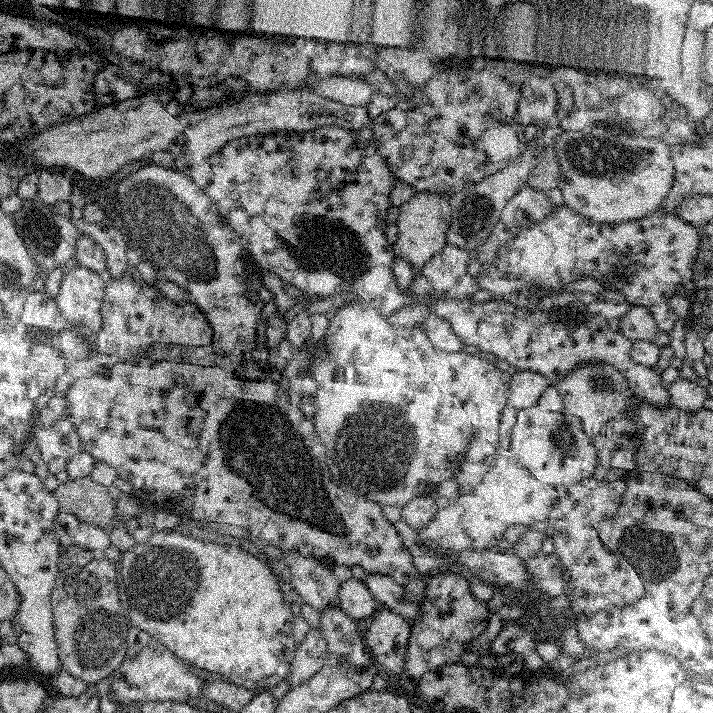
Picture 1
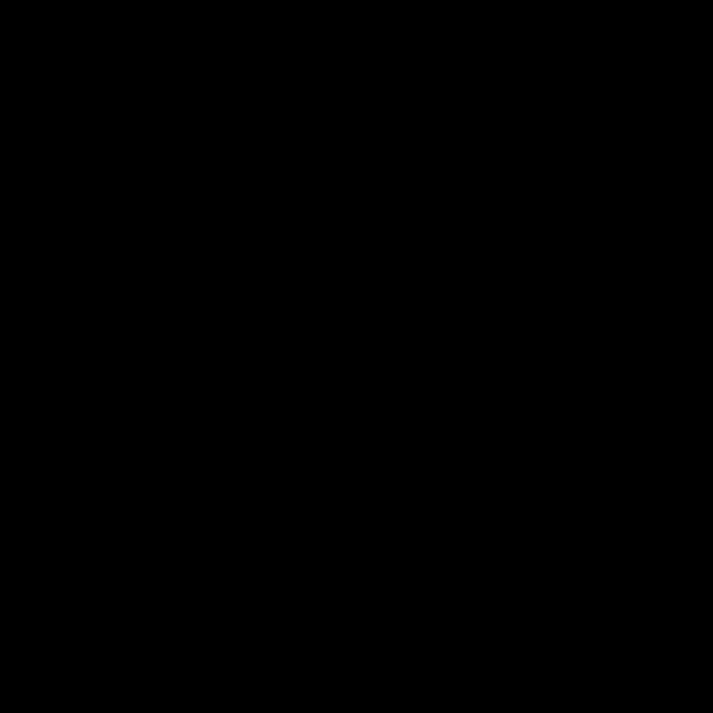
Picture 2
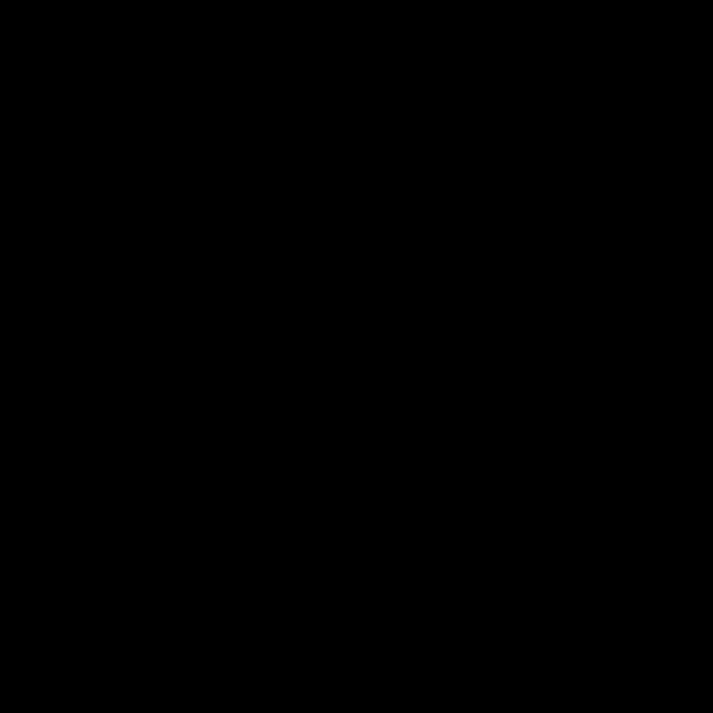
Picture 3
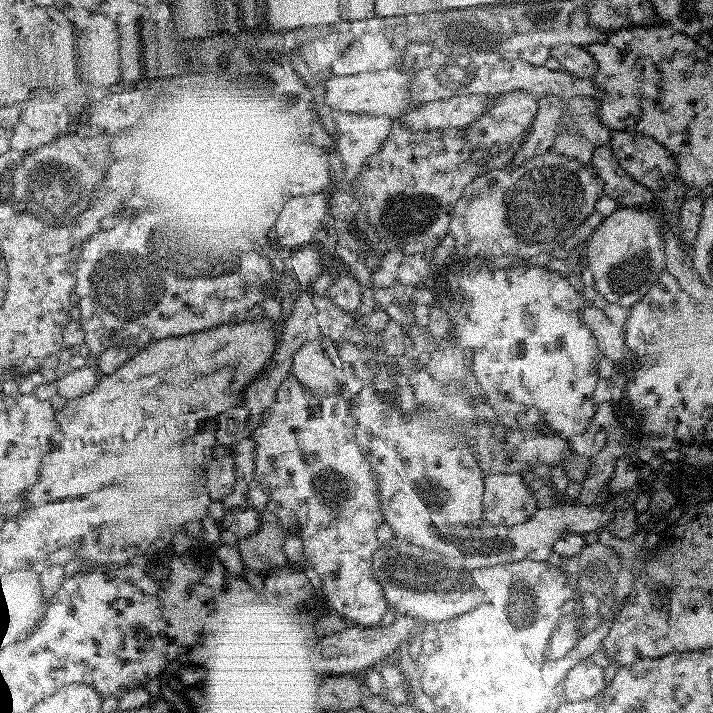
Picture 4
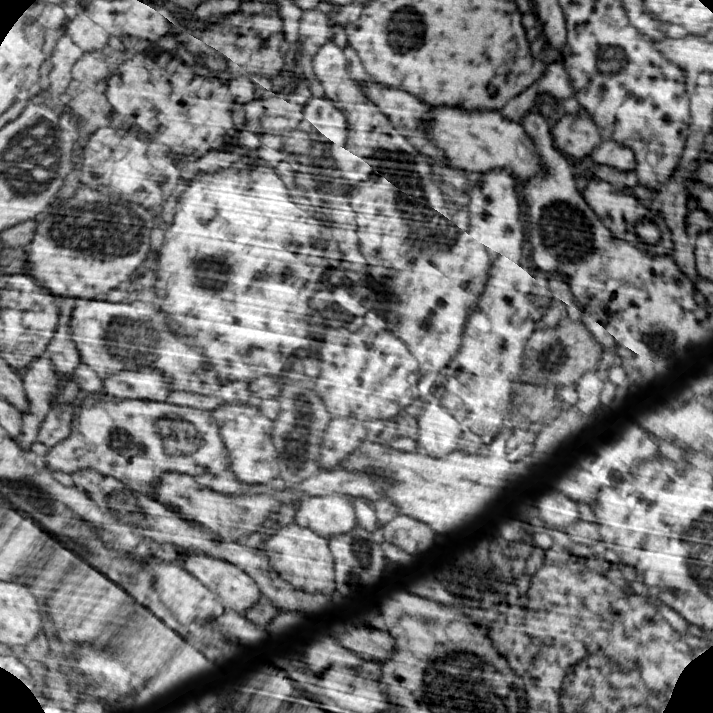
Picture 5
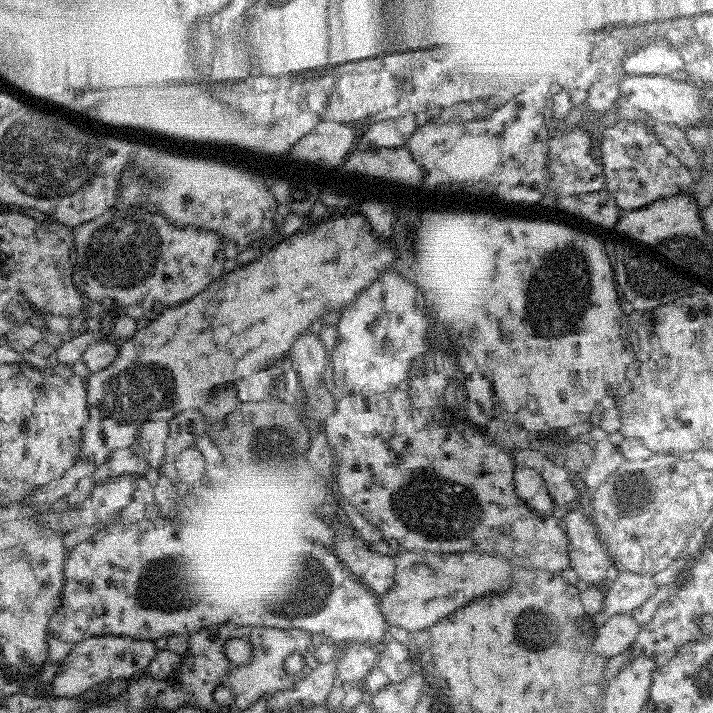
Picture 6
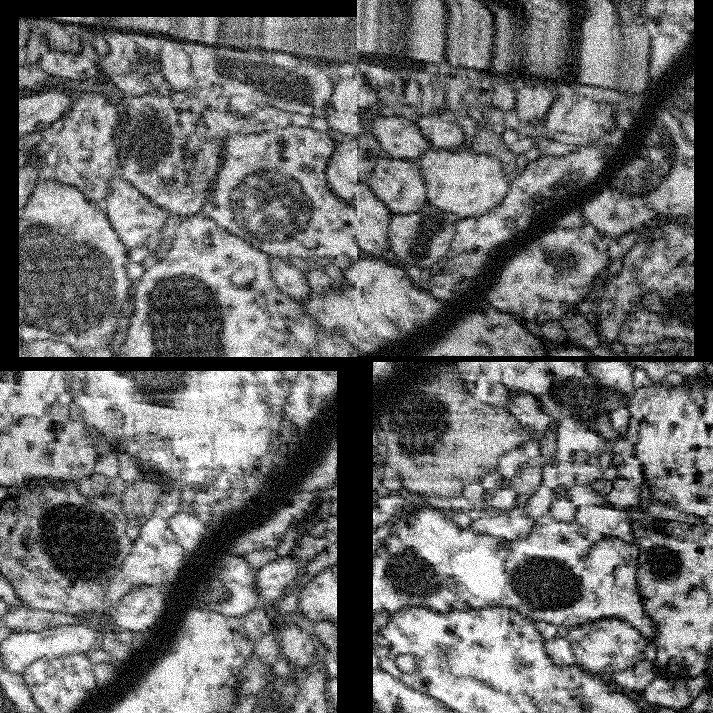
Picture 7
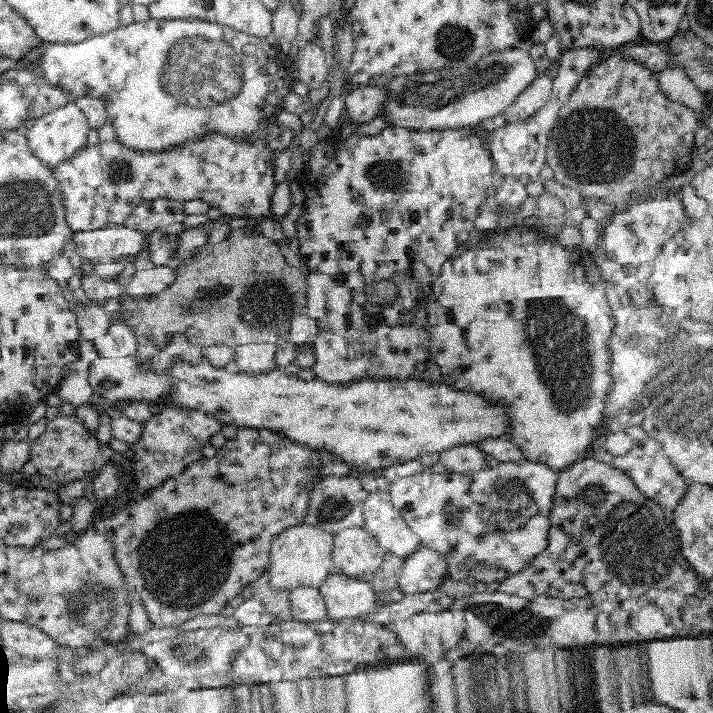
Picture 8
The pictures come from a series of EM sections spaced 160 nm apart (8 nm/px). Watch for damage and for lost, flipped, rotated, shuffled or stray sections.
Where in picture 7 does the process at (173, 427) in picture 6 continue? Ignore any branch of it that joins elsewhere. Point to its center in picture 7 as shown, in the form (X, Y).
(526, 408)

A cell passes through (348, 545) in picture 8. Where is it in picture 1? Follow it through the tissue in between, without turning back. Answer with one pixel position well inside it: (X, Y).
(422, 221)

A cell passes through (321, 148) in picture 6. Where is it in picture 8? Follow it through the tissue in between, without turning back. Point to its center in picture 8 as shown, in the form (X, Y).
(343, 597)

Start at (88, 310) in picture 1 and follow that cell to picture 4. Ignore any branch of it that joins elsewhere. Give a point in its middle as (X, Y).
(626, 256)

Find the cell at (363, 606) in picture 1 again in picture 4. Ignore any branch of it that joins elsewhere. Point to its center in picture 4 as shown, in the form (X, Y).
(338, 515)

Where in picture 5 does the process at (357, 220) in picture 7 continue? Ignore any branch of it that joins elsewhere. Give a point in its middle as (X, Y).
(324, 516)

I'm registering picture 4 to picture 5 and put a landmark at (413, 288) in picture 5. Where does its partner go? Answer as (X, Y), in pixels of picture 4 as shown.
(390, 433)

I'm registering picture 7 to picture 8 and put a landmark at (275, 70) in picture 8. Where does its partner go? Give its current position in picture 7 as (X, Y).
(332, 648)

